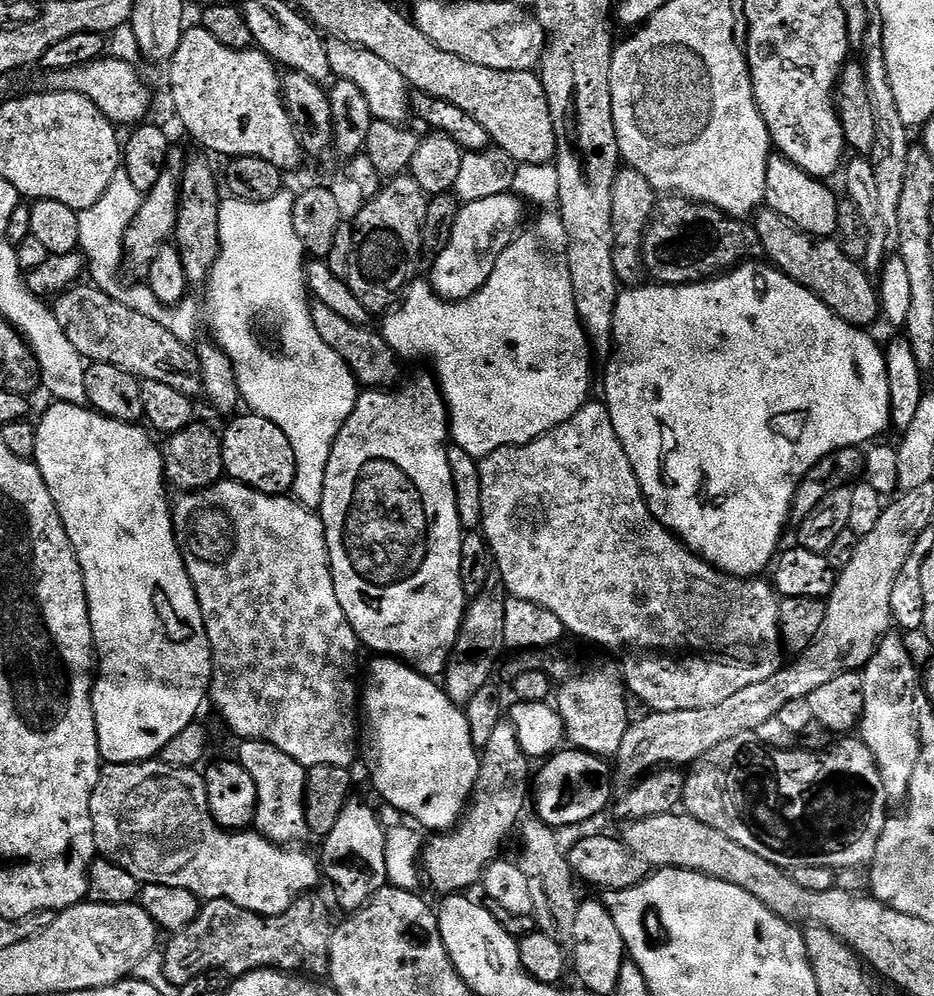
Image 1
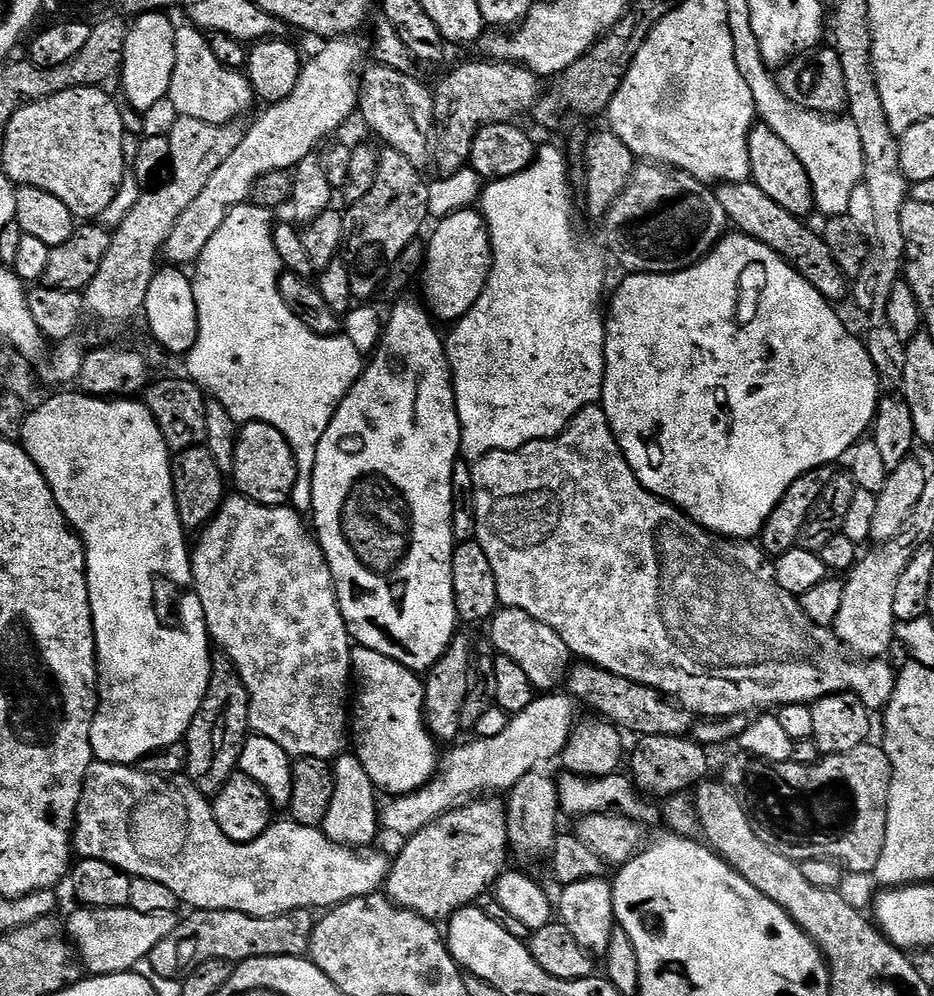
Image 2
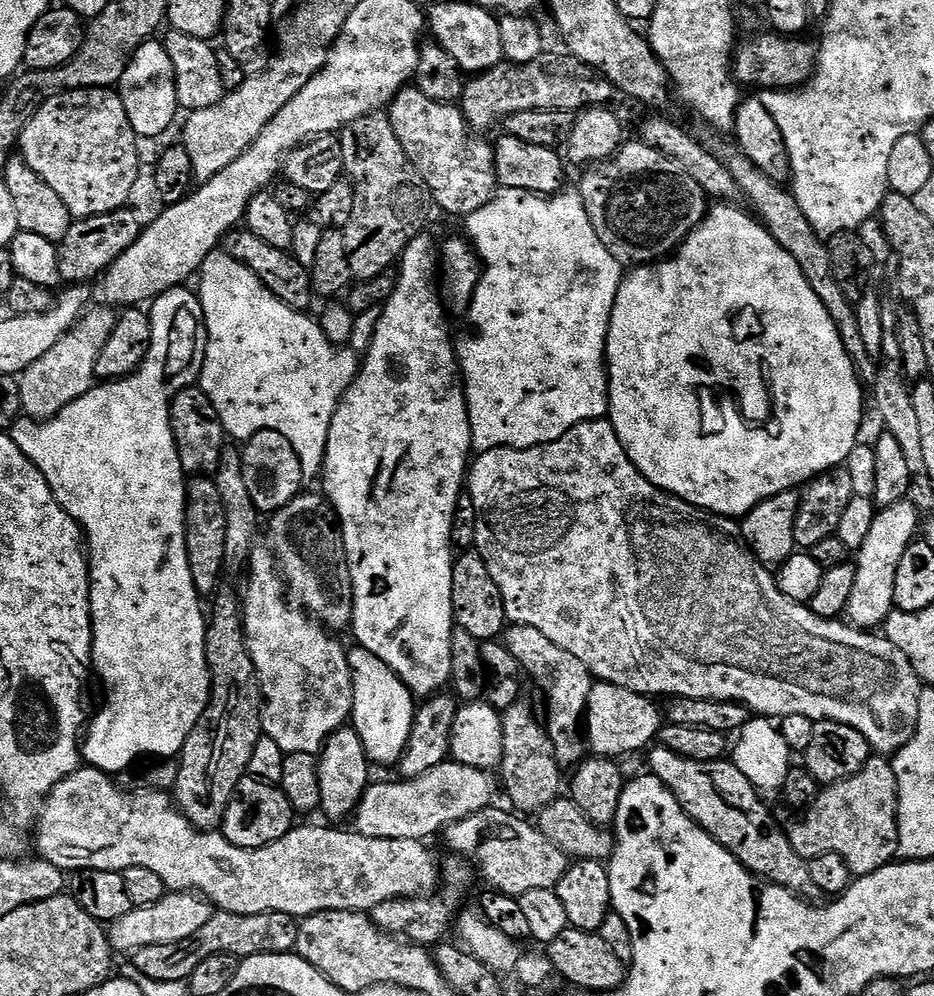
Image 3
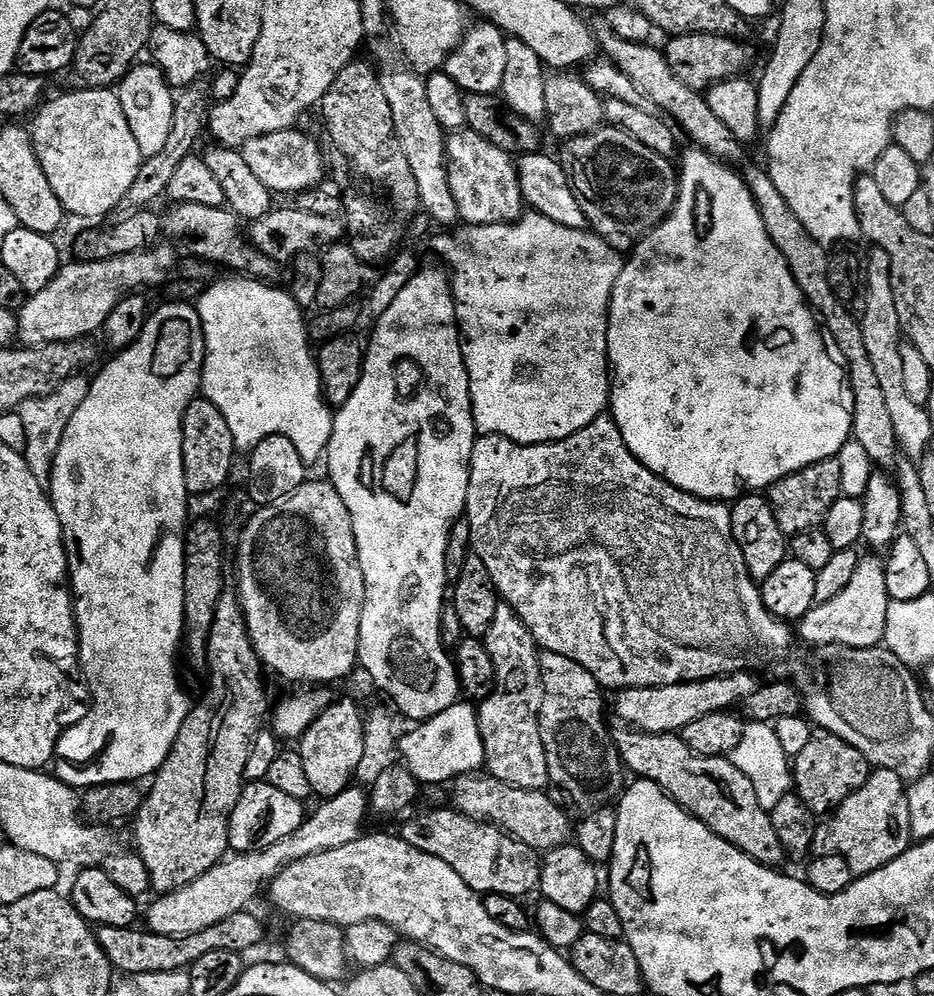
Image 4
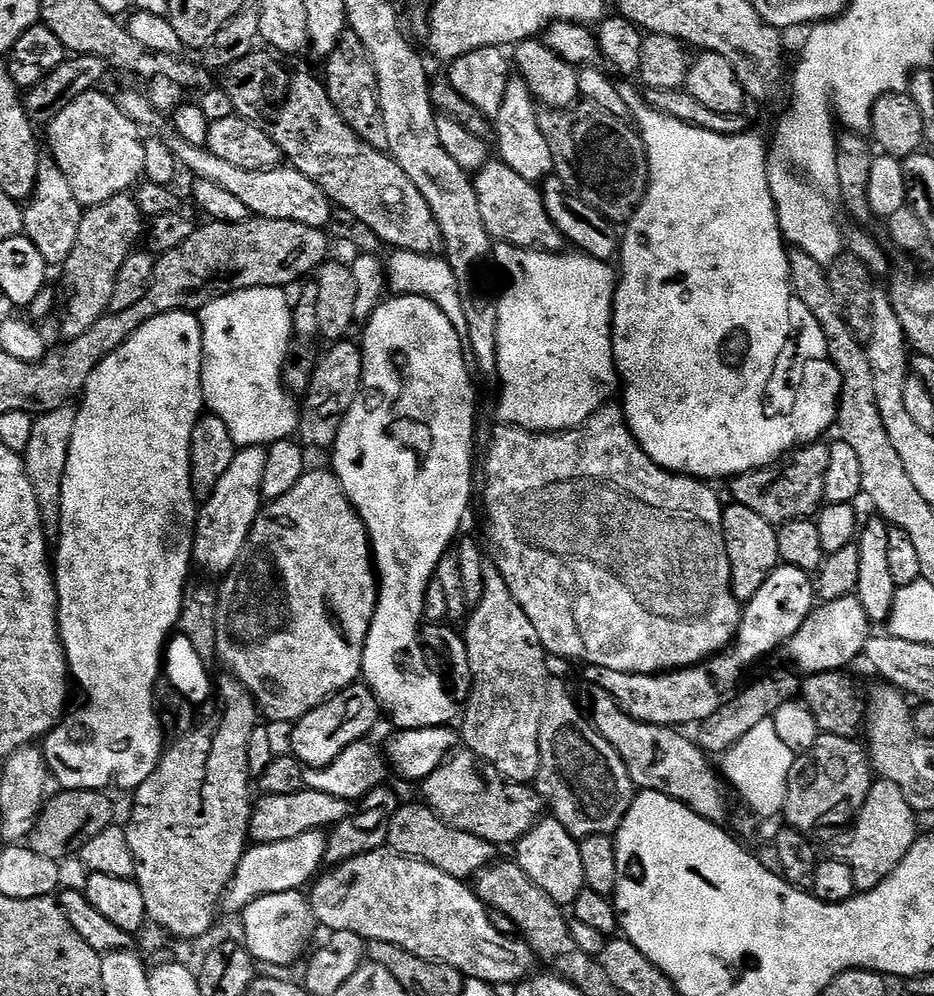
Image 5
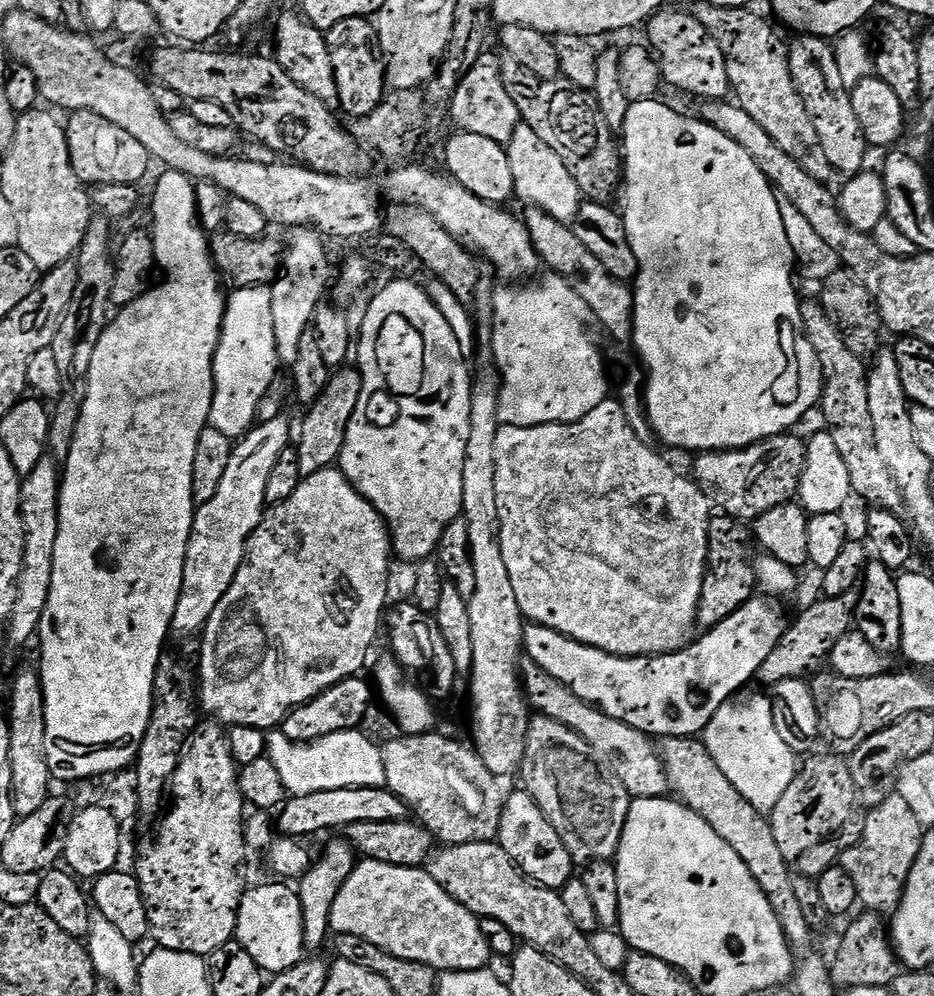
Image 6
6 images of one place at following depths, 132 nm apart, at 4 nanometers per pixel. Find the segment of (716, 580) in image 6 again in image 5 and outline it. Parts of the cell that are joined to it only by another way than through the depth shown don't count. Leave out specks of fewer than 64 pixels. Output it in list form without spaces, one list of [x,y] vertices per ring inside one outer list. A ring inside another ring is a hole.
[[[729,503],[722,514],[722,534],[724,535],[724,549],[726,558],[730,560],[730,586],[734,598],[746,602],[762,590],[762,582],[770,578],[770,574],[780,564],[778,554],[777,525],[766,522],[750,510],[745,504]]]

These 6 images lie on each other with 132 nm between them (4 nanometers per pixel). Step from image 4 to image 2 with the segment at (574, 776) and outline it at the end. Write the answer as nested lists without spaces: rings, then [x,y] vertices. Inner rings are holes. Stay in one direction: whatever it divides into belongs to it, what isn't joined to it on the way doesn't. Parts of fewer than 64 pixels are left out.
[[[501,607],[490,621],[492,627],[492,644],[499,655],[510,658],[510,662],[518,662],[519,668],[530,678],[530,682],[541,693],[548,694],[565,683],[570,665],[574,657],[568,651],[566,642],[546,622],[538,622],[538,618],[530,618],[517,608]]]

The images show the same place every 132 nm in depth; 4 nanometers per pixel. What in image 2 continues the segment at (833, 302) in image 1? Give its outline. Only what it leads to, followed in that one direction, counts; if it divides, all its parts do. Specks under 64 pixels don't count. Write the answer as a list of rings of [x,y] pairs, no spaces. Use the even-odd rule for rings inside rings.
[[[751,182],[742,184],[722,184],[715,189],[716,201],[726,210],[728,223],[737,233],[748,236],[752,240],[762,242],[770,250],[778,253],[790,267],[818,294],[822,294],[829,302],[837,302],[848,292],[849,277],[842,274],[838,262],[834,262],[834,254],[830,254],[830,246],[826,246],[823,235],[812,228],[807,228],[801,217],[790,214],[773,202],[758,186]]]

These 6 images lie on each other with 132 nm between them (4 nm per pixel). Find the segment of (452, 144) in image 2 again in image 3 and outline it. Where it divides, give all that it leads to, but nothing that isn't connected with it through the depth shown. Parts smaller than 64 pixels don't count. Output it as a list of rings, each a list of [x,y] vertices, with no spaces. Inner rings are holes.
[[[545,51],[543,56],[534,58],[534,62],[525,64],[501,62],[490,70],[473,75],[465,83],[458,101],[469,129],[484,130],[480,128],[492,128],[495,124],[497,127],[510,114],[522,110],[576,114],[589,106],[611,105],[611,100],[618,96],[616,87],[601,72],[586,66],[586,62],[560,52]]]

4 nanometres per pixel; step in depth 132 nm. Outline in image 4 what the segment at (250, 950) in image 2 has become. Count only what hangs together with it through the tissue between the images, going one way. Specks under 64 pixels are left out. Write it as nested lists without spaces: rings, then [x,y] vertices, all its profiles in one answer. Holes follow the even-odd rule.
[[[245,910],[238,914],[230,914],[230,918],[222,918],[218,926],[210,926],[206,930],[198,930],[198,934],[189,936],[159,936],[140,926],[123,928],[122,926],[97,927],[95,929],[98,943],[105,951],[117,973],[125,972],[125,977],[135,978],[138,974],[158,974],[170,970],[187,970],[198,958],[211,954],[214,950],[230,950],[248,954],[264,940],[264,924],[252,913]]]

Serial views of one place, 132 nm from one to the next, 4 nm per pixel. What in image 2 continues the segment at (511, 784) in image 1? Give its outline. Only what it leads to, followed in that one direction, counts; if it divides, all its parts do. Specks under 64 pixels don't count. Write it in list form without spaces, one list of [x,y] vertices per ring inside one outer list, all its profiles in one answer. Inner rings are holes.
[[[472,798],[451,808],[434,822],[403,841],[404,844],[391,861],[388,878],[382,888],[389,900],[400,908],[417,912],[422,918],[444,922],[458,910],[475,905],[495,885],[496,879],[506,871],[504,864],[510,856],[508,842],[508,810],[500,798]]]

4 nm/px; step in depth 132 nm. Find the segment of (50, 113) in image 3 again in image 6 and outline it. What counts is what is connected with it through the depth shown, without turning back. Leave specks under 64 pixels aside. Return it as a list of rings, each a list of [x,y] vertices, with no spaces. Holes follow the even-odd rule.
[[[74,112],[67,117],[70,162],[74,173],[85,186],[97,184],[135,184],[148,172],[150,157],[146,146],[136,141],[122,126],[114,126],[114,122],[106,122],[93,112]]]

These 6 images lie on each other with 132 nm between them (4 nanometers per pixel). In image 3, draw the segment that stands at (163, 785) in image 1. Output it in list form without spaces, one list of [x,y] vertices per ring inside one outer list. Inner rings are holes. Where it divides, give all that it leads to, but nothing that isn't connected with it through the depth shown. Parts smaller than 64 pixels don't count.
[[[81,766],[74,774],[70,774],[62,782],[58,782],[43,797],[44,805],[40,808],[40,817],[36,820],[36,836],[34,832],[34,848],[37,848],[39,859],[58,866],[66,874],[80,872],[83,868],[94,870],[110,870],[123,874],[130,866],[142,866],[153,874],[162,878],[165,889],[168,892],[190,892],[207,898],[219,911],[233,912],[239,916],[246,914],[262,914],[263,912],[281,912],[297,918],[312,916],[315,912],[329,912],[330,910],[346,910],[347,912],[371,913],[374,906],[378,906],[387,900],[403,900],[405,898],[420,898],[425,894],[432,894],[436,888],[436,864],[428,853],[428,844],[419,840],[387,840],[386,838],[366,838],[355,830],[343,832],[343,827],[328,826],[332,828],[300,828],[293,826],[292,829],[278,842],[270,842],[270,846],[261,848],[239,848],[231,844],[225,838],[223,831],[205,830],[195,828],[183,812],[176,807],[173,797],[168,792],[141,792],[139,790],[125,790],[118,786],[117,781],[109,773]]]

